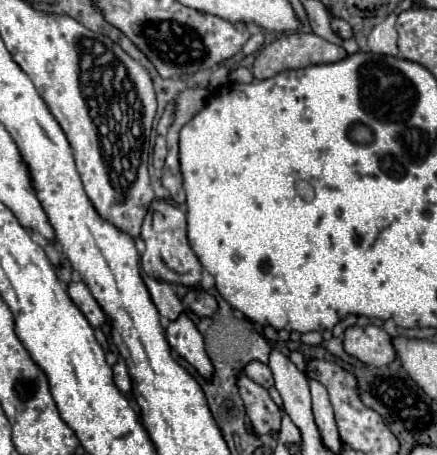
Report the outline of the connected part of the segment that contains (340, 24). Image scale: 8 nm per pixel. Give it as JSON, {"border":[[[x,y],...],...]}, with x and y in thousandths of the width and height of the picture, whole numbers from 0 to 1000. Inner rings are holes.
{"border":[[[760,42],[760,68],[783,86],[805,86],[805,59],[787,42]]]}

